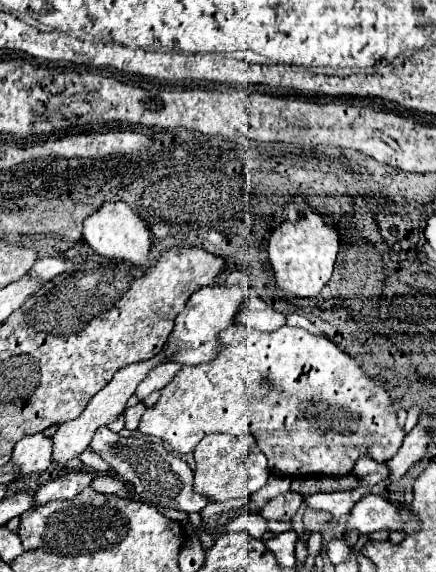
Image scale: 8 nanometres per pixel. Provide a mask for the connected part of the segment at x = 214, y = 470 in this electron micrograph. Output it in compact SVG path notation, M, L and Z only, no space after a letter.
M210 434L194 448L196 472L194 472L194 492L208 496L210 500L228 498L248 498L260 490L270 476L264 454L258 450L252 434L230 436L230 434Z

